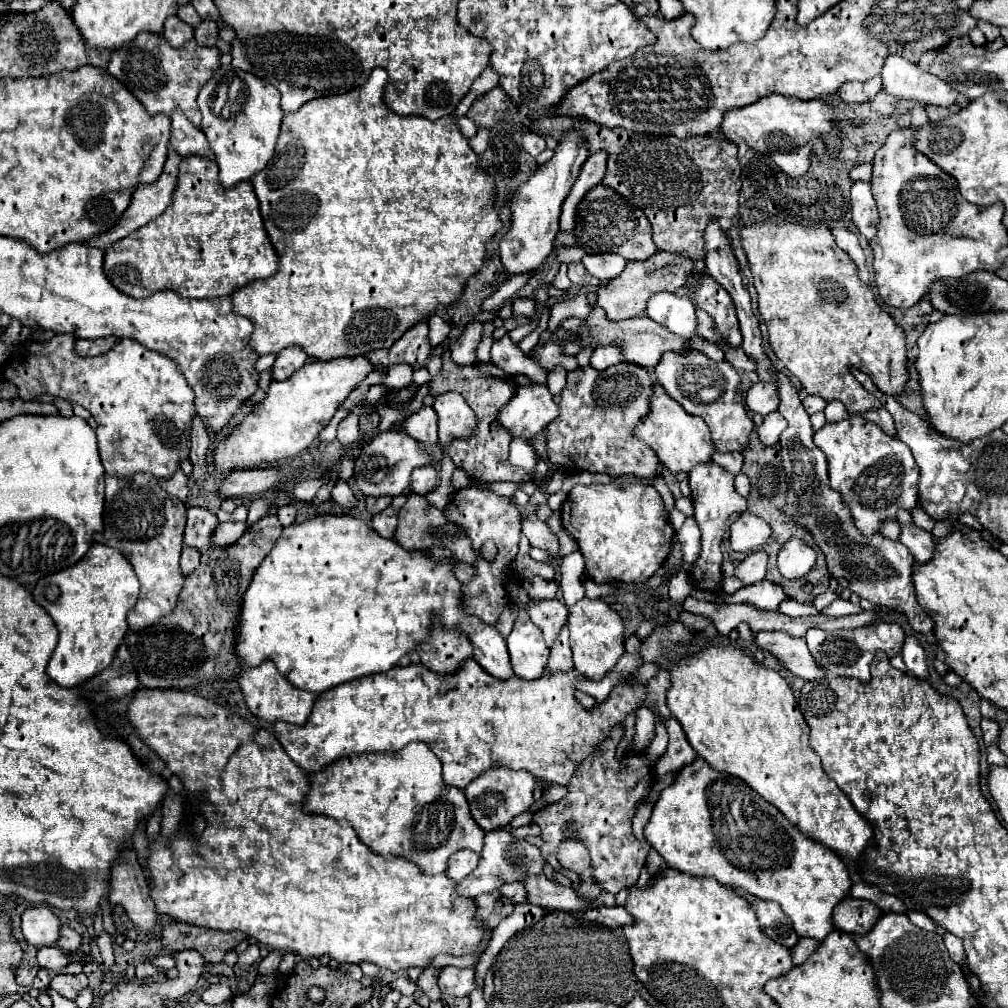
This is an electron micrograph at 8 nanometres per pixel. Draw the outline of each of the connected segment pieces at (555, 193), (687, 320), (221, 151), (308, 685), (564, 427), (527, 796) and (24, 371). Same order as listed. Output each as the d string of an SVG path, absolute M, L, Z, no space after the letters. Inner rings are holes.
M565 134L561 144L557 146L553 158L539 166L529 182L525 182L517 196L511 202L511 212L513 212L513 224L507 232L507 236L501 238L499 242L499 258L505 270L509 270L509 276L515 274L525 274L529 270L537 270L541 264L545 264L547 256L553 250L553 240L559 230L559 212L565 196L569 194L573 182L579 176L581 164L587 160L589 152L581 138L577 134Z
M671 292L655 294L647 302L647 316L661 326L667 326L673 334L691 338L697 334L697 316L691 298L681 298Z
M221 66L217 74L213 74L213 78L203 86L201 94L197 96L197 106L203 114L201 130L215 152L219 182L225 188L249 180L273 158L279 126L283 120L279 100L281 94L275 86L269 86L261 78L233 66Z
M317 514L301 524L291 524L261 562L245 592L241 638L237 638L241 666L257 666L265 658L271 658L293 686L321 694L343 682L391 670L401 656L413 652L417 644L427 638L431 622L437 618L445 630L461 630L461 634L471 640L473 658L491 676L507 680L513 676L513 670L505 638L495 626L485 624L479 616L465 610L461 582L455 578L455 568L455 558L435 560L421 550L403 550L393 538L381 538L375 530L367 528L363 520L351 514ZM417 626L425 628L423 638L415 632Z
M615 364L605 370L593 370L593 366L567 372L567 384L561 392L561 412L547 426L547 450L551 460L551 472L557 468L571 470L571 464L589 472L635 474L643 478L655 478L659 458L645 443L633 436L633 430L649 414L649 398L653 394L655 380L643 366Z
M493 768L485 774L481 774L479 778L475 778L467 788L465 788L465 796L471 808L471 816L475 818L475 822L487 832L487 830L497 830L497 828L505 828L507 824L511 824L511 820L523 812L527 812L533 804L533 792L539 786L539 780L533 778L533 774L521 770L521 772L513 772L509 768Z
M57 334L47 342L23 342L9 356L3 368L3 376L19 388L19 396L23 400L31 400L39 394L53 394L87 408L97 422L99 454L107 474L125 478L129 474L149 472L155 478L169 478L189 456L195 394L169 356L157 354L155 350L145 350L145 346L133 342L131 338L119 340L117 346L109 350L109 354L101 354L95 358L81 358L73 352L73 334Z

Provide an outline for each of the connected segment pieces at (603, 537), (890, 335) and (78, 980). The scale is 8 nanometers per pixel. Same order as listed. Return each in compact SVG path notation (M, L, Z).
M589 484L589 486L573 486L567 500L561 508L561 524L563 528L575 538L581 554L587 562L587 574L597 584L611 584L611 582L645 582L653 576L665 562L671 550L673 540L673 526L669 524L665 506L655 488L645 484Z
M771 220L741 228L741 242L753 272L753 284L759 294L759 314L767 324L769 344L785 368L801 380L807 394L821 396L825 402L839 400L849 414L863 414L865 410L881 408L881 402L871 398L871 394L853 378L851 368L867 372L885 394L901 396L905 392L909 380L905 332L881 308L871 286L861 282L855 262L837 246L831 230L823 226L805 228L791 222L777 224Z
M83 972L81 974L59 974L53 978L51 988L69 1000L75 1000L79 992L87 988L87 976Z

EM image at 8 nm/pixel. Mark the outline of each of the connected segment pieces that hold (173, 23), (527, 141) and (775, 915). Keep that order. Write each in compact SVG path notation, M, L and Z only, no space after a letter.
M169 16L165 22L163 38L173 48L179 48L179 46L185 46L185 42L189 42L193 38L193 28L189 24L185 24L183 20L179 20L177 16Z
M531 132L523 134L523 146L525 146L525 150L527 150L531 156L539 156L539 154L547 148L543 136L539 136L539 134L531 134Z
M757 900L753 904L753 910L757 912L757 920L759 926L763 928L763 932L773 938L775 942L781 942L783 946L793 948L799 940L797 932L787 924L787 916L783 914L781 906L777 906L777 902L765 902L765 900Z

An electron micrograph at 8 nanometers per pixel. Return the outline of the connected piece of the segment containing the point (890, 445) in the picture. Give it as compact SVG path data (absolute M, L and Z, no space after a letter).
M849 416L841 422L827 422L815 432L815 444L825 452L829 462L829 484L841 494L843 504L851 510L851 518L857 530L865 536L881 532L887 520L897 520L897 512L903 508L913 512L917 508L917 464L911 450L881 432L879 426L867 422L861 416Z

